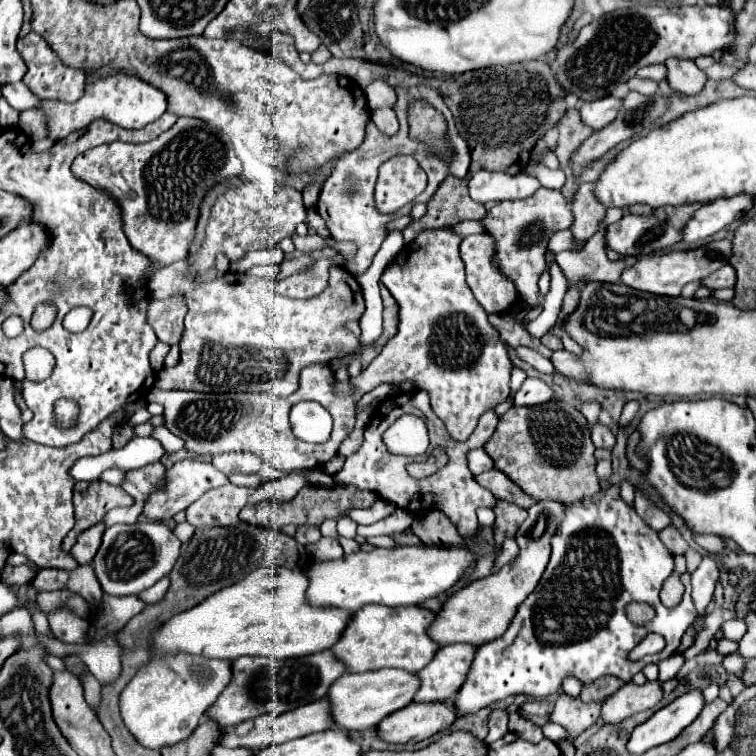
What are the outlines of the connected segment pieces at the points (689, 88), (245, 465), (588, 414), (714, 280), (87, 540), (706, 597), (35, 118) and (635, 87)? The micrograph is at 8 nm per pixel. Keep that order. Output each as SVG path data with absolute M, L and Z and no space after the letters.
M668 59L668 83L676 91L682 91L684 95L696 95L700 89L706 85L706 75L702 69L696 67L694 61L684 61L684 59Z
M220 453L210 459L222 473L256 473L262 461L252 453Z
M584 403L580 411L582 411L582 415L588 419L590 425L598 423L598 415L600 415L600 405L598 405L598 403Z
M724 265L714 275L704 279L702 285L712 287L712 289L722 289L722 287L734 287L734 283L736 283L736 273L734 273L732 265Z
M98 523L90 529L86 529L84 533L80 533L76 545L72 547L72 557L80 563L80 565L88 565L92 561L92 557L96 555L96 549L100 547L100 537L104 533L104 523Z
M704 557L698 569L692 573L692 601L696 605L698 615L706 613L716 581L718 581L718 567L710 557Z
M28 109L20 113L20 129L30 137L30 139L48 139L48 123L46 115L38 109Z
M638 76L633 77L628 81L628 87L632 91L638 91L643 95L655 95L659 91L658 83L650 80L650 79L643 79Z

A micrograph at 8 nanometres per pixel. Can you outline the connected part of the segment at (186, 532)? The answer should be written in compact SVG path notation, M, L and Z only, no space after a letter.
M180 523L180 525L176 525L174 535L178 537L178 541L180 541L182 545L186 545L186 543L192 539L192 535L194 535L194 527L188 525L188 523Z

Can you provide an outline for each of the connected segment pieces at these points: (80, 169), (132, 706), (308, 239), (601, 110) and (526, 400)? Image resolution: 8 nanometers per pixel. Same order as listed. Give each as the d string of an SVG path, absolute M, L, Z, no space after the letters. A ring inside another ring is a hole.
M180 117L172 129L148 143L116 141L82 153L72 163L72 173L116 199L130 245L164 267L188 257L202 199L214 185L240 177L242 163L228 135L206 121Z
M176 655L146 663L120 693L120 713L128 731L148 749L162 749L184 741L230 681L230 661Z
M294 233L294 235L292 235L292 241L294 241L296 249L302 251L302 253L310 253L310 251L316 251L328 247L327 241L316 234L302 237Z
M602 97L590 103L584 103L578 111L580 111L580 119L584 125L592 127L594 131L606 127L608 123L612 123L618 115L622 99L618 97Z
M528 377L524 385L518 389L514 403L516 405L538 405L538 403L548 401L550 397L552 397L552 389L544 381Z

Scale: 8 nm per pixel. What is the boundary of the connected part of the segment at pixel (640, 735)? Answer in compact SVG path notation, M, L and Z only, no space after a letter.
M688 691L670 705L656 711L648 721L638 725L630 739L628 739L628 753L630 755L642 755L648 749L672 741L676 735L680 735L682 729L686 729L702 711L704 699L702 691Z

